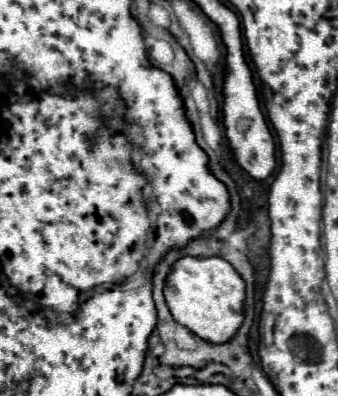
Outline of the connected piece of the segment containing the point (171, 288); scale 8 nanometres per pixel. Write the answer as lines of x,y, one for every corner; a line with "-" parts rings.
192,256
180,258
172,266
170,276
166,278
164,296
174,320
210,344
230,342
244,322
246,284
226,260
216,256
214,258
192,258

